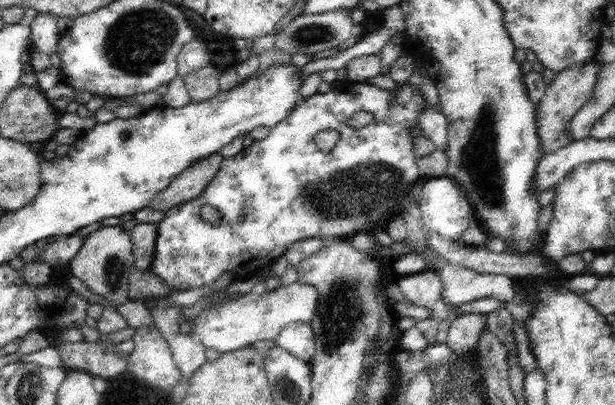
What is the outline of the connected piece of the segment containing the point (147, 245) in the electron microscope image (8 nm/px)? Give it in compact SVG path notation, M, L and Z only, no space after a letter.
M139 223L130 230L132 241L132 256L136 267L141 271L150 269L154 258L158 223Z

